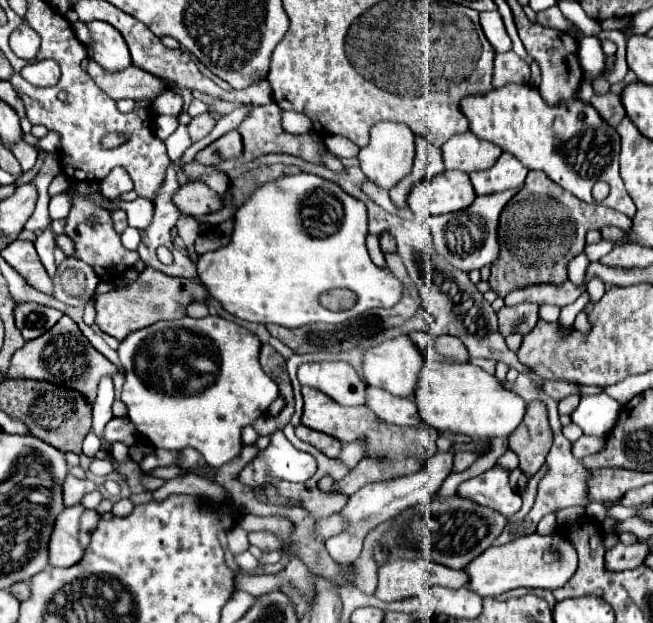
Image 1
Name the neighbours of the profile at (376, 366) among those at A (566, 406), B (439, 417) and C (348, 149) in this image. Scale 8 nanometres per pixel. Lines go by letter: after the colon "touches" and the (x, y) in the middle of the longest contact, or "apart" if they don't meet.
A: apart
B: touches (418, 376)
C: apart

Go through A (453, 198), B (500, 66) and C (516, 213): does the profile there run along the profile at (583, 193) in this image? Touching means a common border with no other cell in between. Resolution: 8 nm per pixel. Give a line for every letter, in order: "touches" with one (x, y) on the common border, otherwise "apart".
A: apart
B: touches (510, 83)
C: touches (562, 186)

